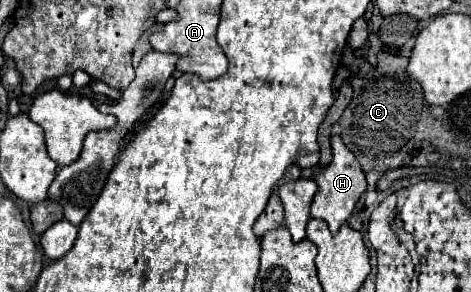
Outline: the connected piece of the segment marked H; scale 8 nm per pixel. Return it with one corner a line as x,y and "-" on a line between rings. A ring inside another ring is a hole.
333,135
331,143
333,143
333,161
329,163
329,167
325,171
321,171
315,177
315,181
319,185
319,191
317,191
317,195
313,199
313,205
311,205
311,217
313,219
323,219
329,225
329,231
335,235
339,231
339,227
345,225
347,219
351,217
359,197
367,189
367,181
365,181
365,173
363,173
359,161
357,161
357,157
353,157
353,153
349,153
349,149
341,141
341,137

